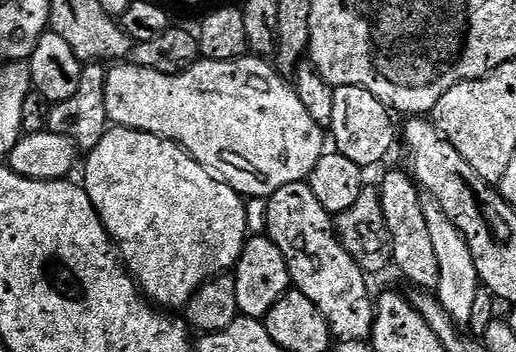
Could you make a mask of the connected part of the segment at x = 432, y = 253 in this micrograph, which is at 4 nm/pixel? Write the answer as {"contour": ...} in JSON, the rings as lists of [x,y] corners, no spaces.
{"contour":[[[390,171],[380,182],[384,217],[388,221],[388,233],[392,237],[394,250],[393,266],[410,283],[418,287],[437,288],[440,281],[440,261],[436,261],[436,248],[428,233],[428,221],[422,212],[422,195],[415,180],[402,171]]]}

